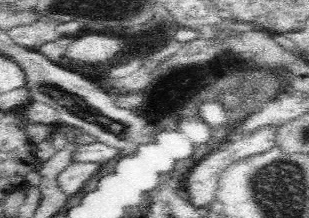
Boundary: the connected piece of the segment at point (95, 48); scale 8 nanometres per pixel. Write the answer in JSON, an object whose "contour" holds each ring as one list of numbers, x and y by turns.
{"contour":[[86,34,80,38,72,39,68,46,68,58,82,60,82,62,98,62,104,64,114,60,117,53,126,46,119,37,108,34]]}

